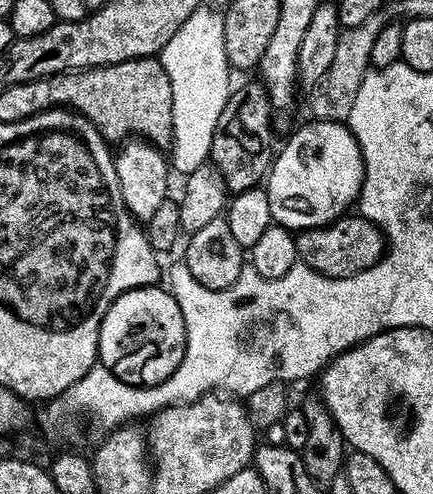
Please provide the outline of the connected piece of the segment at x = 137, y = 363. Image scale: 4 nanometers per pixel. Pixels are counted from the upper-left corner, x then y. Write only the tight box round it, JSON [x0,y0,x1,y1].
[98,286,187,388]

